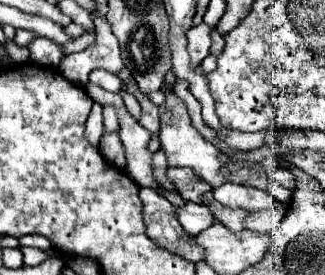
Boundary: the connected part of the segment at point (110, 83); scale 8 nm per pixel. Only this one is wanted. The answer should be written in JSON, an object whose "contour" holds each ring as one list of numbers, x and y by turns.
{"contour":[[96,69,96,71,92,71,92,73,90,73,90,83,100,85,102,89,112,91,112,93,118,93,120,87,122,87,120,77,114,75,114,73,110,73,110,71,106,71,106,69]]}

